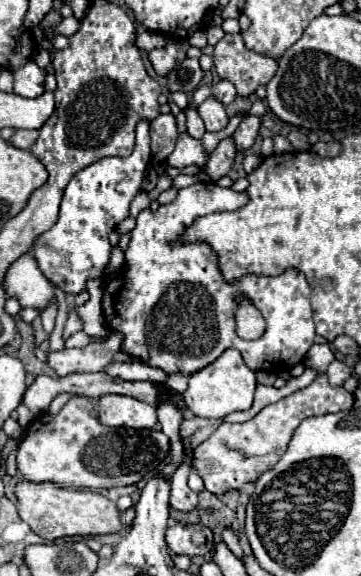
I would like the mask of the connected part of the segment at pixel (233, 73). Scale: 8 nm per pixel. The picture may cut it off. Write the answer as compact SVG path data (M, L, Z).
M226 34L214 46L212 58L216 74L222 80L232 82L242 98L254 94L258 86L266 86L278 68L276 60L248 50L240 34Z

